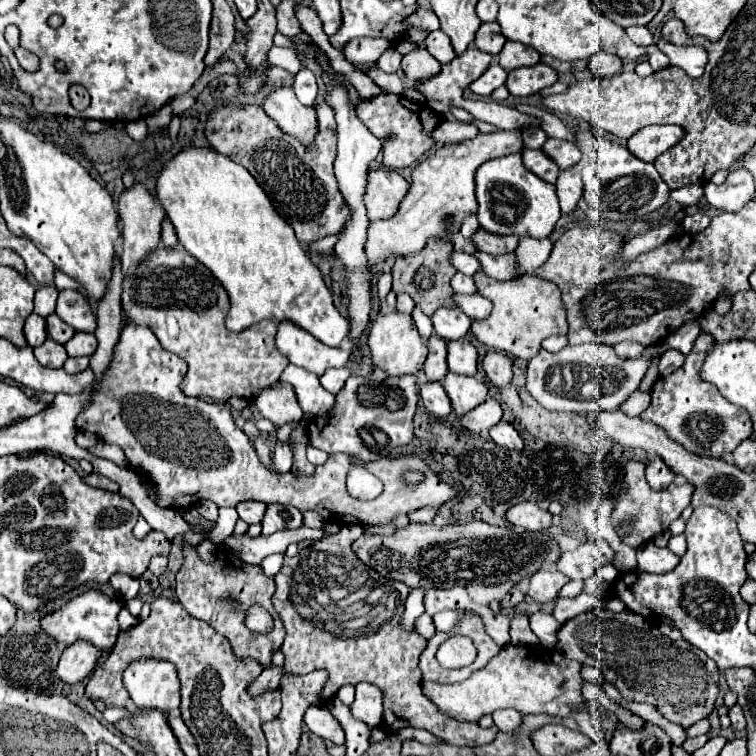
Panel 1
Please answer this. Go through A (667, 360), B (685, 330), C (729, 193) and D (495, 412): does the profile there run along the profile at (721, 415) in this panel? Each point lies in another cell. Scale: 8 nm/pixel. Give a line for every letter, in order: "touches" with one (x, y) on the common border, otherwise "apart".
A: touches (675, 370)
B: touches (693, 343)
C: apart
D: apart

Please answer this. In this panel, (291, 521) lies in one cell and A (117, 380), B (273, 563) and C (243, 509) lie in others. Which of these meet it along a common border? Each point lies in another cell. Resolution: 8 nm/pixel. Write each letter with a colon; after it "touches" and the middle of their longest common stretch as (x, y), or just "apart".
A: touches (286, 505)
B: apart
C: touches (264, 514)

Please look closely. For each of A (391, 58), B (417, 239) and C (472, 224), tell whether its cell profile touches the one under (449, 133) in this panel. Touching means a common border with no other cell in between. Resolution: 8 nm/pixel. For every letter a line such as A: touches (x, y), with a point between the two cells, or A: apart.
A: apart
B: touches (462, 141)
C: apart

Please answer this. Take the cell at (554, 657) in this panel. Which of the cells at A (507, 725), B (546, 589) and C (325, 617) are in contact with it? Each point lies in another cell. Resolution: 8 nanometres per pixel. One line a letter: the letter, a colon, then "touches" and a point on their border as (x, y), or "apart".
A: touches (508, 708)
B: apart
C: touches (441, 710)

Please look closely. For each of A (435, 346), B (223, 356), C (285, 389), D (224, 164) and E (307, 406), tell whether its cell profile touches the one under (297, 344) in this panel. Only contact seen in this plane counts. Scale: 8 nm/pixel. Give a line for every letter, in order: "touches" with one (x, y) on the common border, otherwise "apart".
A: apart
B: touches (277, 348)
C: apart
D: touches (309, 332)
E: touches (305, 369)

